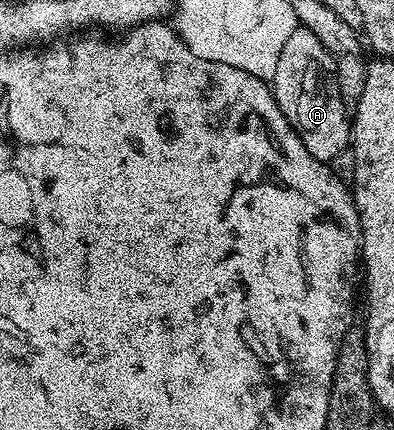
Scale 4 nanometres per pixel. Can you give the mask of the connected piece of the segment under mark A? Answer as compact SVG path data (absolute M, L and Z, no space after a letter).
M297 25L290 40L278 56L278 68L270 80L272 94L278 108L294 128L294 132L306 144L306 152L320 162L331 163L350 146L350 114L338 92L338 76L330 52L322 48L322 40L306 27Z

